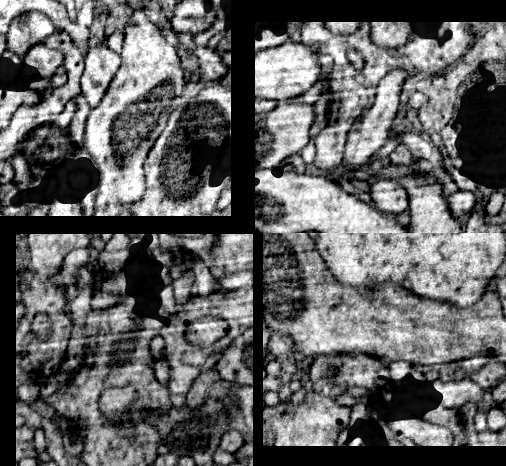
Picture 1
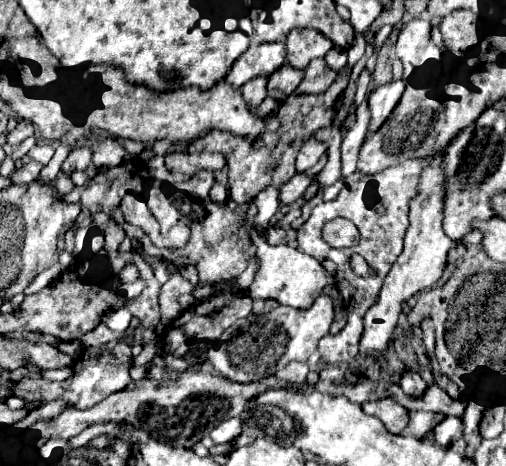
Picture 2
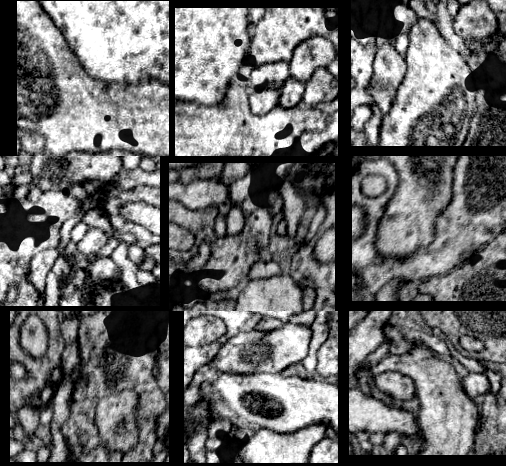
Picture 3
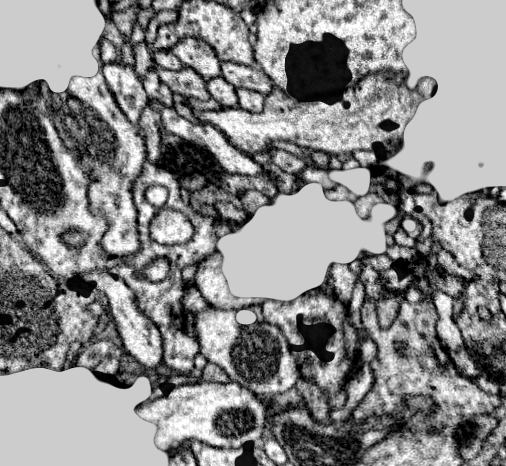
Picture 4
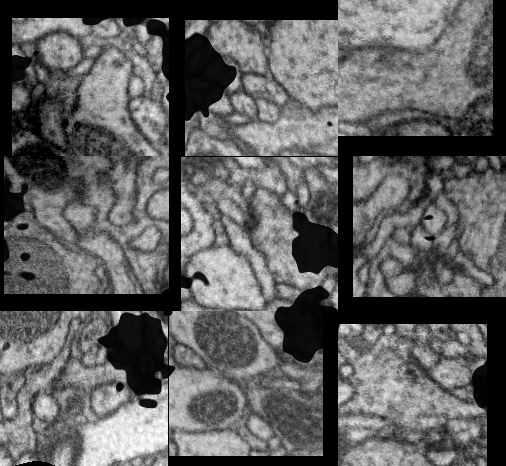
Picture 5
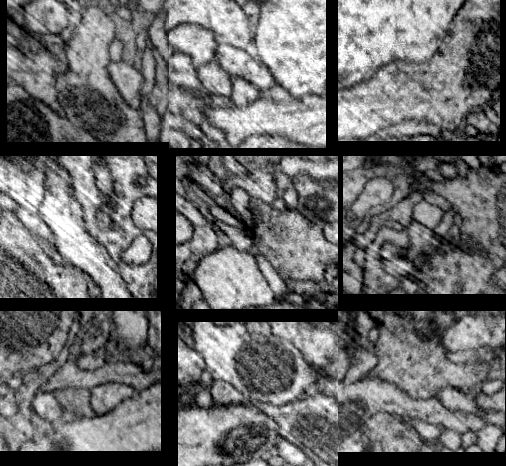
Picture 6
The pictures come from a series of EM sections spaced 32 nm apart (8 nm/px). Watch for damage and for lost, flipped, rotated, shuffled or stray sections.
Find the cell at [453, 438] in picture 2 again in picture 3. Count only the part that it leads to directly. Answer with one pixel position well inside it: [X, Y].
[476, 385]

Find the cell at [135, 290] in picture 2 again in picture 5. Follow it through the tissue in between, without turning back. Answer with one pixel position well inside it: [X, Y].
[402, 285]

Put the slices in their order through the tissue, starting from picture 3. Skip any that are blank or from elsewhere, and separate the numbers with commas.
3, 1, 4, 5, 6, 2

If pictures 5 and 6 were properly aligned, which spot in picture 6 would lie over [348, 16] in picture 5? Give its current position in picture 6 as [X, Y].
[374, 35]

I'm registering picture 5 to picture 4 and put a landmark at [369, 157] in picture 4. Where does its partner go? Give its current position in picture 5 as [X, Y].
[359, 130]

